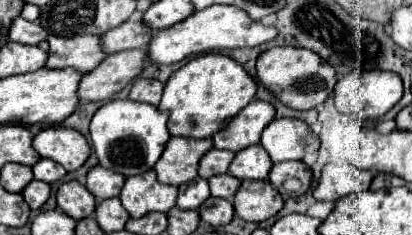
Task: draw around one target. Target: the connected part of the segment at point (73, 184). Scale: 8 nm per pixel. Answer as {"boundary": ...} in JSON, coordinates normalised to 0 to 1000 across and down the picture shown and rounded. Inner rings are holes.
{"boundary":[[[163,770],[138,813],[138,872],[177,932],[221,923],[231,898],[231,838],[192,770]]]}

